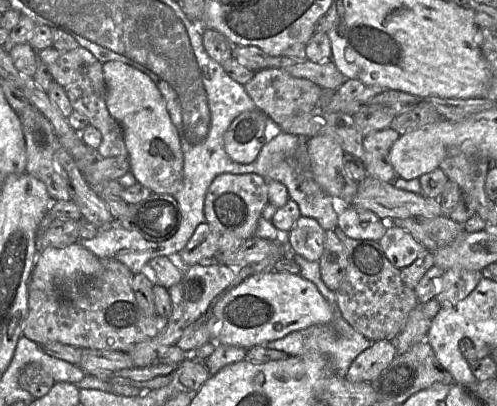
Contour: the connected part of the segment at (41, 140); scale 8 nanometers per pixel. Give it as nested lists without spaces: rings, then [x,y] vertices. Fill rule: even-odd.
[[[30,103],[19,111],[18,117],[20,119],[22,132],[25,138],[27,159],[26,172],[45,184],[51,201],[70,200],[71,196],[67,185],[53,166],[53,156],[56,150],[60,147],[60,143],[56,137],[52,123],[41,111]]]

